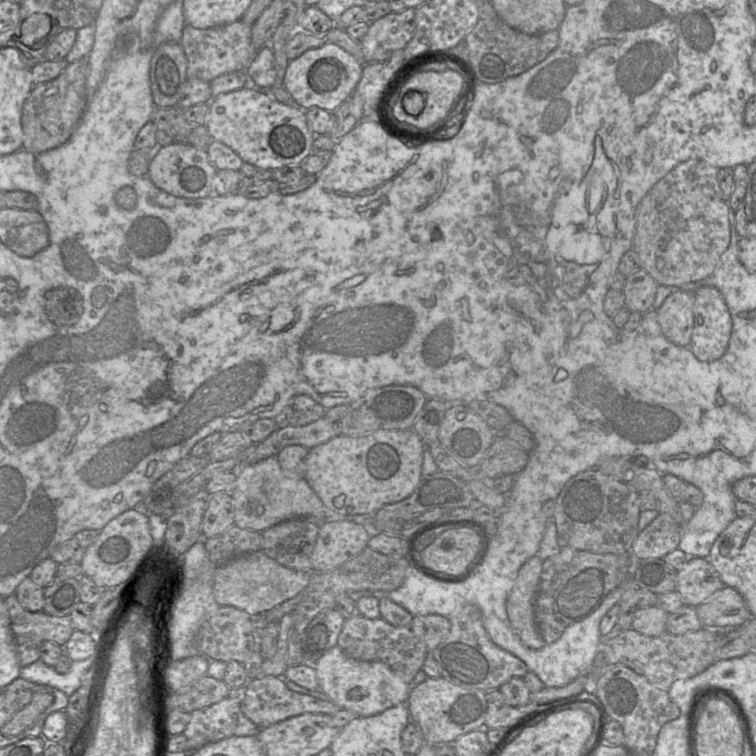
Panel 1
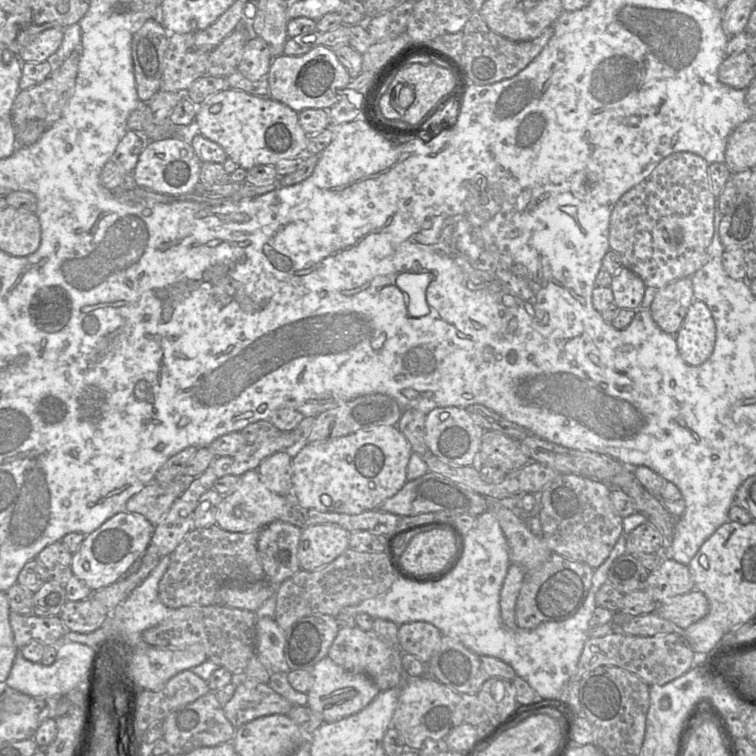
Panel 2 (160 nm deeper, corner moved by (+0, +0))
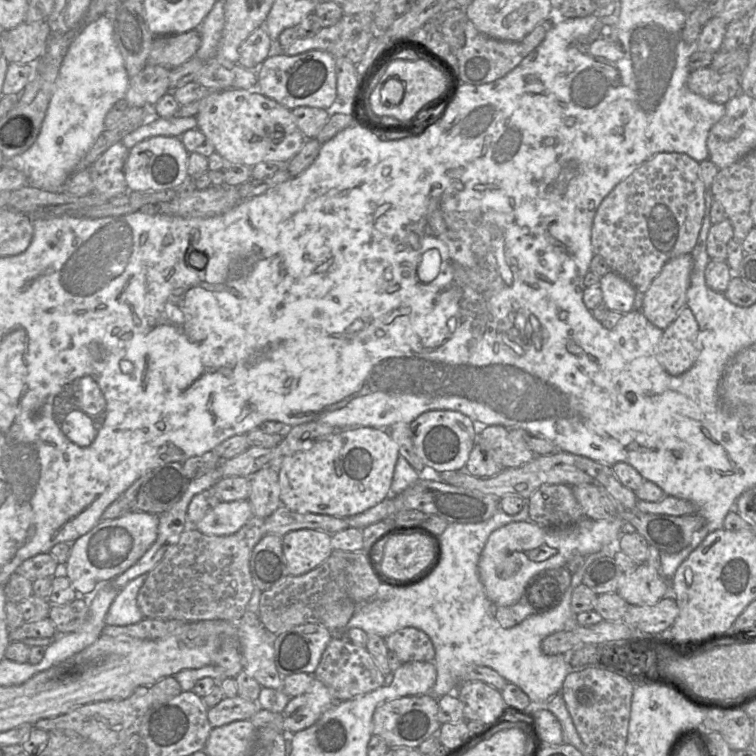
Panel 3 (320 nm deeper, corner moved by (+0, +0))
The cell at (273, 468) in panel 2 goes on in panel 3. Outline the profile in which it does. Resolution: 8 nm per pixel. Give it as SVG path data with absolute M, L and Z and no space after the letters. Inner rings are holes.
M264 467L251 478L251 494L248 501L257 518L270 516L281 506L278 472Z

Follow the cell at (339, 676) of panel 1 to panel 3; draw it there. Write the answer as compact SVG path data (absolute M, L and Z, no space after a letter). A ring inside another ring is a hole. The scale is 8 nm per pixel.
M313 677L308 690L292 697L281 712L285 730L289 734L295 734L312 726L336 702L330 689Z

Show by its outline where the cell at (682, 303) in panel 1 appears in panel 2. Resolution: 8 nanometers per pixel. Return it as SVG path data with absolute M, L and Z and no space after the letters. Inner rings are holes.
M691 277L677 279L657 290L650 306L653 320L661 330L674 336L694 300Z

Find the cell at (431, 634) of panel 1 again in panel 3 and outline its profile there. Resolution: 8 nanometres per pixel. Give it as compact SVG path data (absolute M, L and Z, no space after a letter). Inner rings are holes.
M401 628L385 637L389 651L394 652L402 663L433 662L435 649L430 637L417 628Z

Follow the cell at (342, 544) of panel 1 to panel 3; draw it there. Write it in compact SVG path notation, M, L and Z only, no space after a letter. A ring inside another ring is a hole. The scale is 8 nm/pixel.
M300 529L282 536L288 575L299 576L322 564L332 553L332 535L320 530Z

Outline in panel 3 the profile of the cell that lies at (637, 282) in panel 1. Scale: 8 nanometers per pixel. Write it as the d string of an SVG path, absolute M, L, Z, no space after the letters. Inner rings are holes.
M609 272L600 278L599 286L603 293L603 305L609 311L627 314L634 309L636 290L624 277Z

